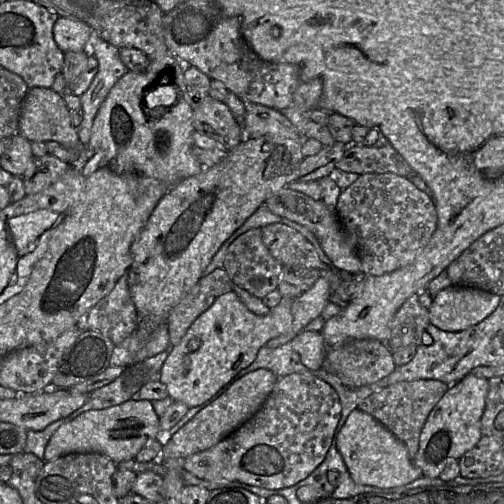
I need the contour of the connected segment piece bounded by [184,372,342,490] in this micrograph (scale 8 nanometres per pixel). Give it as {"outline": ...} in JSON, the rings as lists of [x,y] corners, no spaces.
{"outline":[[[291,373],[277,379],[262,407],[247,422],[212,448],[185,459],[184,470],[212,482],[238,481],[277,490],[291,487],[307,478],[325,459],[341,417],[336,390],[314,373]]]}

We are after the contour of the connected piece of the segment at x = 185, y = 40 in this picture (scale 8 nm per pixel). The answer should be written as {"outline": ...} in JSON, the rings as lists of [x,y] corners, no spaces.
{"outline":[[[181,1],[162,19],[163,35],[167,50],[184,65],[197,68],[211,80],[220,81],[225,88],[246,104],[260,104],[282,111],[286,108],[312,110],[319,108],[323,93],[320,78],[303,82],[297,66],[289,63],[271,63],[262,60],[246,43],[242,36],[242,21],[239,17],[228,17],[222,8],[213,2]]]}

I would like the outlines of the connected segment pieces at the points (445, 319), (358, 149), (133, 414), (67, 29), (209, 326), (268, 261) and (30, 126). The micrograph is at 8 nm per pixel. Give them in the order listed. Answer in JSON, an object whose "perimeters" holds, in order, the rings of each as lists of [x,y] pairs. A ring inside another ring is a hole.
{"perimeters":[[[[451,285],[434,296],[428,309],[430,323],[444,331],[465,330],[492,314],[500,297],[474,287]]],[[[349,145],[343,157],[335,163],[340,172],[391,173],[405,178],[416,175],[406,160],[390,145],[382,147]]],[[[130,400],[127,401],[123,404],[120,405],[116,405],[107,409],[103,409],[103,410],[90,410],[90,411],[86,411],[83,412],[82,414],[80,414],[79,416],[77,416],[76,418],[74,418],[73,420],[64,423],[63,425],[61,425],[52,435],[52,437],[50,438],[49,442],[47,443],[46,447],[45,447],[45,451],[44,451],[44,461],[51,461],[54,460],[58,457],[61,457],[63,455],[66,454],[70,454],[70,453],[97,453],[97,454],[101,454],[104,455],[108,458],[110,458],[111,460],[113,460],[116,464],[127,461],[127,460],[132,460],[135,458],[135,456],[137,455],[137,453],[142,449],[142,447],[145,445],[145,443],[150,440],[150,439],[155,439],[157,438],[158,433],[161,432],[161,436],[162,436],[162,430],[160,429],[160,422],[159,422],[159,417],[157,416],[157,414],[155,413],[152,403],[150,401],[147,400],[140,400],[140,401],[134,401],[134,400]]],[[[59,16],[53,27],[53,37],[58,47],[64,52],[88,53],[91,28],[75,18]]],[[[233,291],[219,296],[213,305],[193,322],[181,342],[169,347],[171,352],[156,377],[166,386],[168,396],[174,402],[181,402],[189,408],[199,406],[212,398],[235,375],[255,361],[259,350],[270,339],[291,331],[292,300],[283,298],[268,314],[258,316],[251,312]]],[[[252,228],[238,236],[228,247],[223,269],[227,272],[235,286],[251,295],[263,299],[277,289],[283,265],[269,252],[262,241],[262,228]]],[[[33,87],[29,89],[21,107],[19,134],[30,142],[58,142],[75,154],[87,146],[81,143],[77,130],[71,123],[70,110],[65,105],[63,94],[59,94],[51,88]]]]}

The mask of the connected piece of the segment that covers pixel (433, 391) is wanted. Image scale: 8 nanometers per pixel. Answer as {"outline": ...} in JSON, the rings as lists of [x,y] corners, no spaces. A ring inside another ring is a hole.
{"outline":[[[435,379],[397,382],[372,393],[357,408],[373,416],[402,441],[413,459],[418,451],[420,434],[427,417],[448,388],[448,384]]]}

